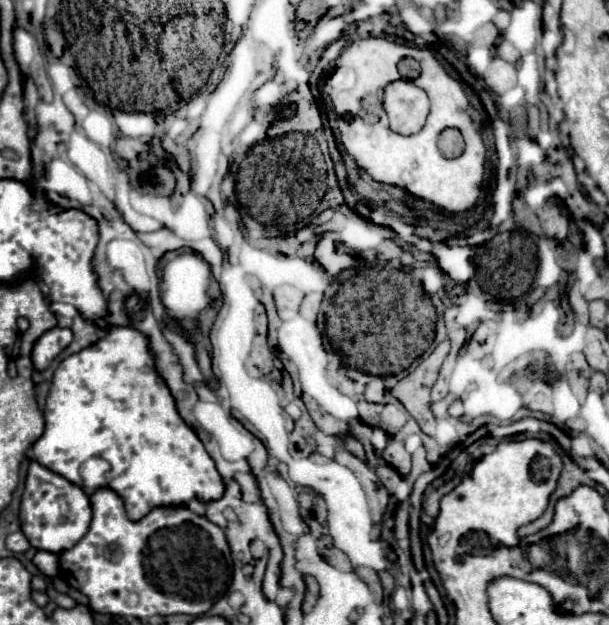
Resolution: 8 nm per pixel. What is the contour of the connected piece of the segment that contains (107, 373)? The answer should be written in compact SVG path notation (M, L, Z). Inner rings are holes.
M110 327L108 337L66 357L54 371L50 393L46 397L44 421L44 433L34 443L34 459L64 479L80 485L78 467L94 455L104 457L110 463L106 485L120 493L132 521L142 519L154 507L184 505L190 499L214 501L224 493L224 483L214 461L196 433L180 419L168 387L158 379L154 357L148 351L148 341L136 329Z

